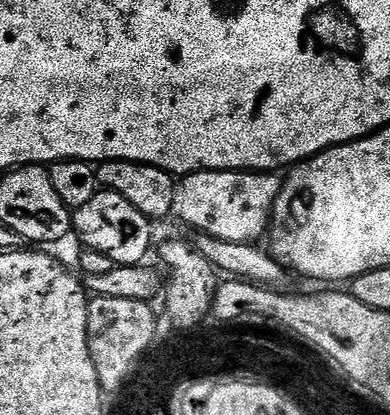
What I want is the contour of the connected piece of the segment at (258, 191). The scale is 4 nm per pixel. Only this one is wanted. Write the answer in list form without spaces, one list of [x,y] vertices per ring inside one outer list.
[[[192,172],[176,185],[175,215],[181,216],[197,233],[222,238],[222,242],[256,244],[265,239],[270,227],[272,204],[280,192],[281,181],[262,172]]]

